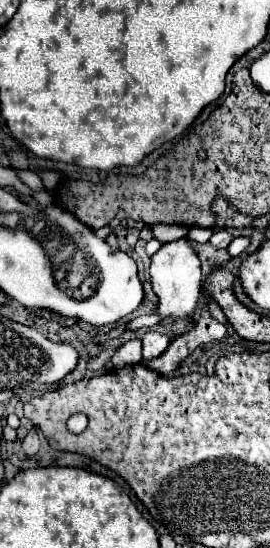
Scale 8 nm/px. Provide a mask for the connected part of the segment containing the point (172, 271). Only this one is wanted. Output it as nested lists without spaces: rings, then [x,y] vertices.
[[[187,239],[163,243],[161,249],[155,255],[151,255],[149,279],[153,285],[153,293],[159,297],[159,313],[143,315],[145,327],[153,327],[165,319],[187,319],[193,315],[203,283],[201,283],[201,261]]]

